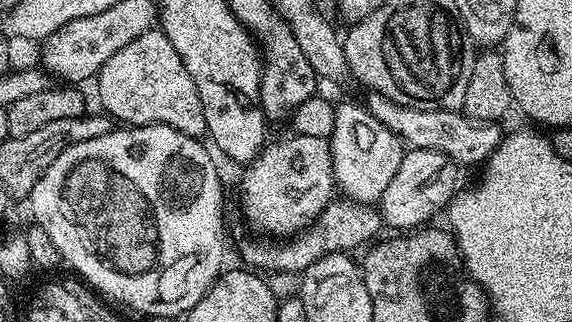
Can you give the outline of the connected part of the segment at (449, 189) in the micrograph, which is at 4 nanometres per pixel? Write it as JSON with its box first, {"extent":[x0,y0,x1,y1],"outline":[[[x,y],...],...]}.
{"extent":[378,149,457,233],"outline":[[[426,149],[405,150],[402,165],[398,165],[398,173],[394,173],[390,185],[386,185],[386,193],[382,193],[378,211],[383,222],[397,227],[397,232],[408,233],[413,229],[423,228],[431,224],[436,214],[443,212],[451,204],[457,194],[456,187],[457,164],[442,153]]]}

